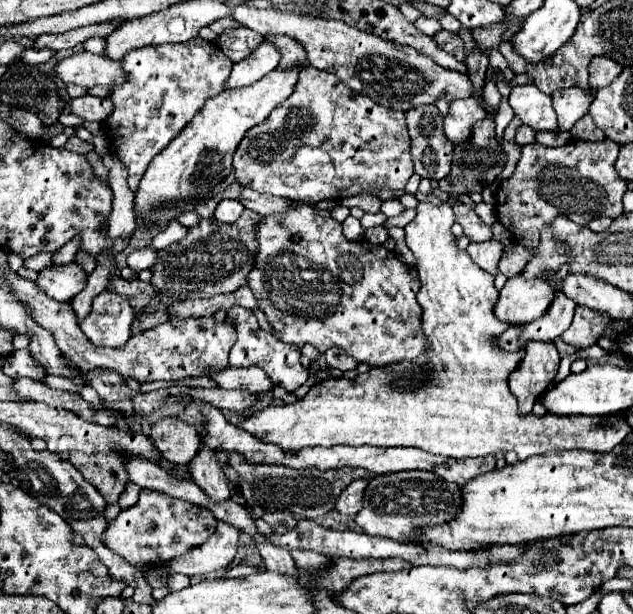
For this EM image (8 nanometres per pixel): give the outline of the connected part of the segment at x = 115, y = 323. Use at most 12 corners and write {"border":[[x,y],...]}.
{"border":[[116,293],[94,297],[80,323],[98,347],[124,347],[134,309]]}

